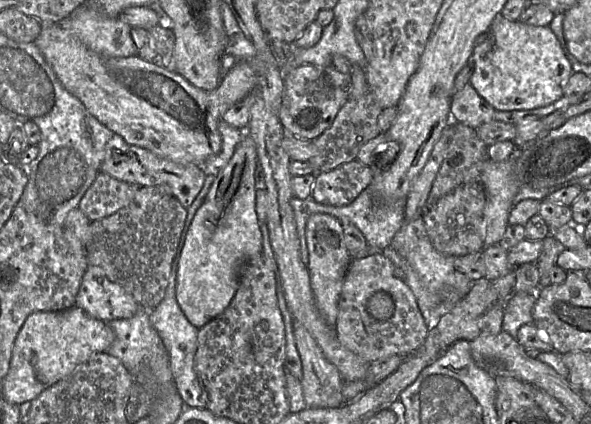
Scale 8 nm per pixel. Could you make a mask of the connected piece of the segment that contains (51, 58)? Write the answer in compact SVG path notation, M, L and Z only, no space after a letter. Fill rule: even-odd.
M58 23L42 25L34 44L63 87L78 98L89 113L103 125L121 136L129 145L142 147L176 163L202 166L207 159L217 155L222 148L218 125L224 113L259 87L252 59L238 60L232 68L226 69L217 88L204 91L193 86L174 70L168 70L139 56L115 58L101 55L88 48L78 37Z

